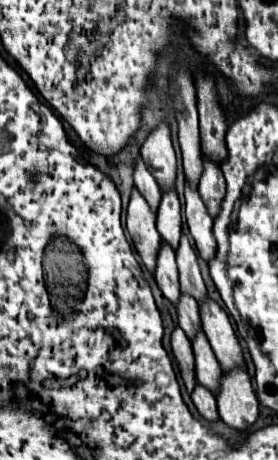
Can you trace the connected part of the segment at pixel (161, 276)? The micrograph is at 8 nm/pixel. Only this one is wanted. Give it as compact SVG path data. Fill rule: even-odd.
M165 242L159 250L155 280L163 296L175 304L175 298L179 298L179 274L177 274L177 264L175 264L175 252Z

